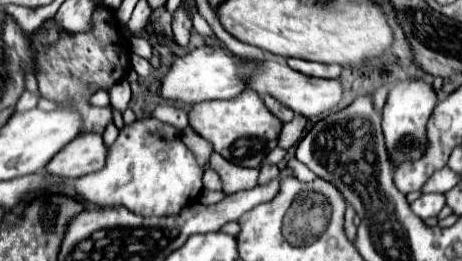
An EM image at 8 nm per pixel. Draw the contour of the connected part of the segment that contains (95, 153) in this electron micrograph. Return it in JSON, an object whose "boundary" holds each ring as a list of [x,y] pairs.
{"boundary":[[[83,133],[75,137],[57,157],[53,157],[47,165],[47,171],[57,177],[77,179],[101,169],[107,161],[109,147],[99,133]]]}

